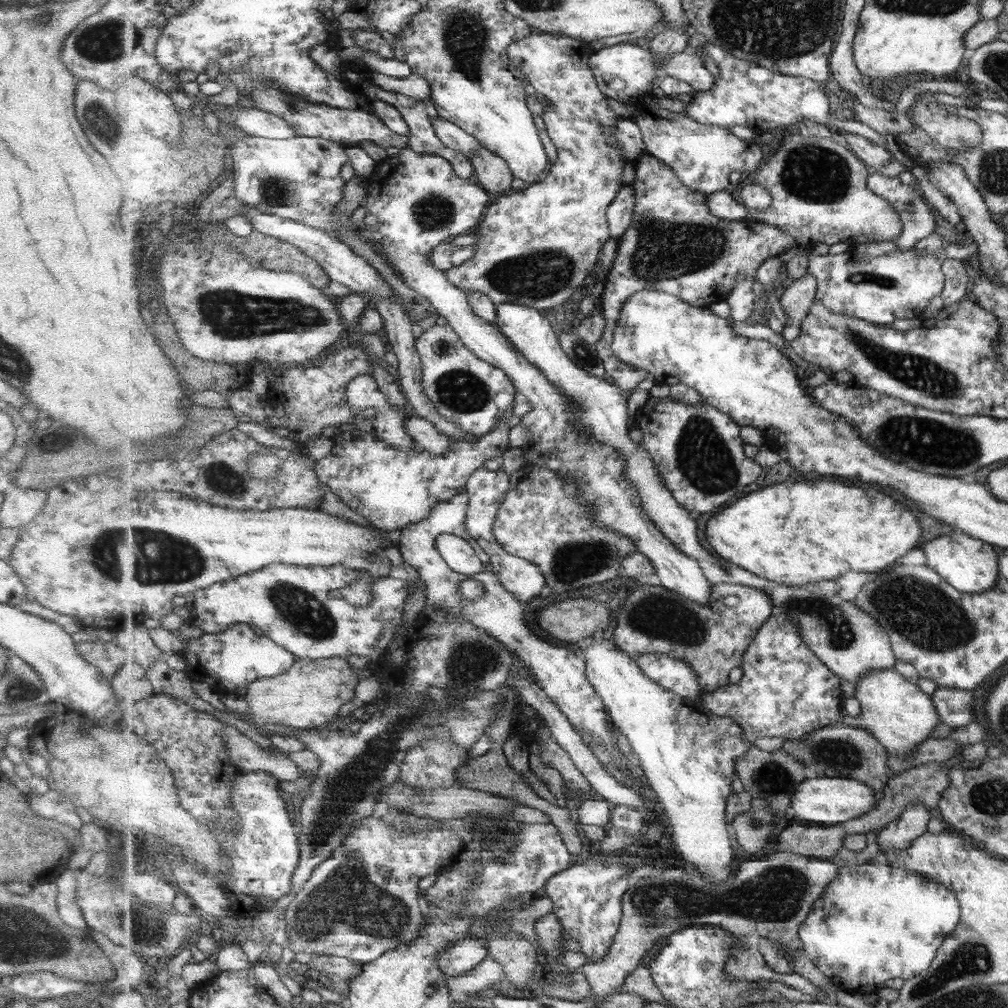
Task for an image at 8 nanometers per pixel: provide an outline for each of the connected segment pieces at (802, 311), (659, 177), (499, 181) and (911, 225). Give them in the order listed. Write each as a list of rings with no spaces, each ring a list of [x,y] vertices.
[[[806,274],[780,292],[781,306],[789,317],[781,333],[787,341],[791,342],[801,335],[801,322],[809,315],[813,303],[816,302],[817,289],[817,279],[811,274]]]
[[[644,152],[635,161],[637,178],[631,183],[635,189],[636,207],[633,215],[633,222],[629,230],[619,238],[619,248],[615,257],[613,268],[608,272],[606,280],[603,282],[603,291],[600,295],[601,309],[604,312],[607,327],[605,335],[597,343],[596,350],[598,357],[603,360],[606,372],[613,378],[613,383],[625,391],[637,389],[645,378],[649,376],[649,371],[637,368],[632,364],[627,364],[620,360],[613,352],[613,340],[620,320],[620,312],[626,301],[634,294],[642,290],[661,290],[680,296],[681,300],[688,301],[689,304],[697,305],[699,308],[707,308],[713,302],[723,302],[727,300],[731,289],[734,287],[737,277],[747,275],[750,279],[755,279],[754,291],[758,296],[759,303],[764,303],[767,299],[769,288],[758,281],[757,271],[760,266],[773,257],[782,255],[791,247],[799,245],[797,238],[788,232],[783,232],[773,224],[763,224],[747,217],[743,221],[730,221],[715,216],[708,207],[708,197],[705,193],[697,192],[689,185],[686,185],[677,173],[664,161],[656,156]]]
[[[481,147],[469,157],[476,172],[474,180],[485,190],[502,195],[513,191],[511,182],[515,176],[513,176],[508,162],[502,156],[488,148]]]
[[[876,171],[868,178],[868,187],[885,196],[900,214],[903,232],[894,240],[899,250],[909,251],[919,240],[935,232],[937,224],[927,203],[916,186],[903,184],[897,176],[883,176]]]

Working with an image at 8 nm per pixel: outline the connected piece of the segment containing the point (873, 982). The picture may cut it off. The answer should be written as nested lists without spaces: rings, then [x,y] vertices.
[[[882,858],[875,862],[841,867],[841,876],[828,886],[814,904],[813,912],[802,922],[799,936],[804,952],[819,970],[846,991],[873,993],[885,987],[887,980],[902,978],[907,981],[928,971],[941,944],[955,932],[961,918],[961,906],[945,885],[919,873],[893,867]]]

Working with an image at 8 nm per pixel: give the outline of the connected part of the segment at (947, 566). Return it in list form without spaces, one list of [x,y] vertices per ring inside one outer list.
[[[955,530],[953,536],[941,536],[921,546],[925,550],[927,565],[945,577],[945,580],[949,580],[949,584],[961,590],[965,596],[991,590],[1000,578],[998,548],[983,540],[973,538],[961,530]]]

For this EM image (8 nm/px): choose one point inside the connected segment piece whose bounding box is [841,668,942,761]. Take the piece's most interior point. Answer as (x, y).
(897, 711)

